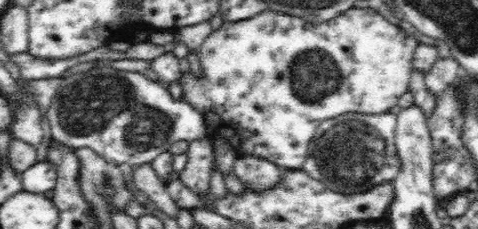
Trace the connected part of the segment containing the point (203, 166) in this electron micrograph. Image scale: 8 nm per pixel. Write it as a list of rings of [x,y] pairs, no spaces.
[[[207,140],[190,141],[186,152],[188,161],[185,170],[180,174],[183,185],[196,194],[205,193],[210,188],[209,170],[213,170],[215,166],[215,158],[211,154],[213,150]]]

